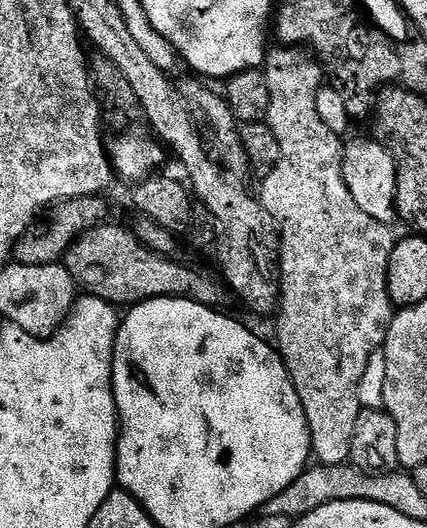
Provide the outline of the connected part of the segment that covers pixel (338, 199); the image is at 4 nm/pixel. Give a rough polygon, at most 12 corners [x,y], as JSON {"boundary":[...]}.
{"boundary":[[312,50],[263,70],[281,160],[279,354],[311,455],[349,463],[395,236],[351,197]]}

